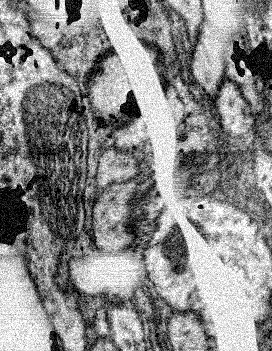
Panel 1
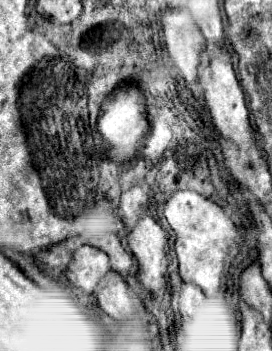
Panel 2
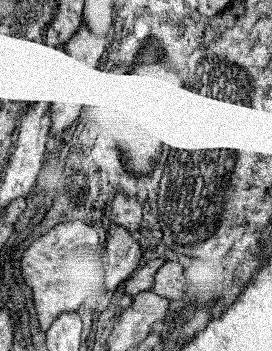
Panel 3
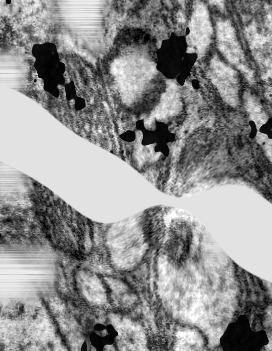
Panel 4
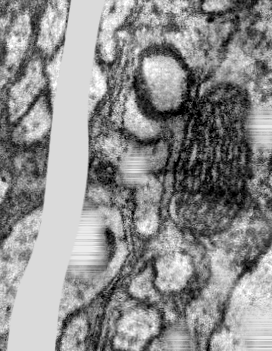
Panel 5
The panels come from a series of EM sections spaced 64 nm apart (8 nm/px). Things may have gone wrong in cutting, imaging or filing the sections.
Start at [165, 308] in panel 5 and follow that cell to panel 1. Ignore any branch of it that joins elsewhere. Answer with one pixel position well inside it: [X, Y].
[101, 326]

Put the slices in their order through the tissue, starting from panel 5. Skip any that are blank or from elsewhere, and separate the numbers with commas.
5, 1, 4, 3, 2

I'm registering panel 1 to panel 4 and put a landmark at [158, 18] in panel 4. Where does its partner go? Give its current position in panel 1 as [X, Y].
[161, 30]

